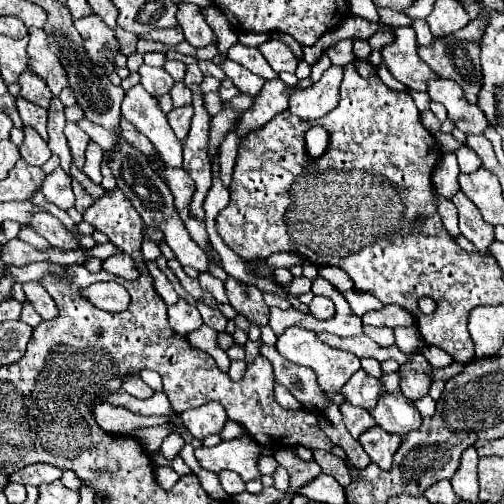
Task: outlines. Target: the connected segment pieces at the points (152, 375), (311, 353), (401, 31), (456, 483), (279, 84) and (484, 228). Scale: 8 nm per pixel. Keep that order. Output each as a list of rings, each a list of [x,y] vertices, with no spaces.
[[[141,371],[139,377],[149,385],[149,387],[155,390],[163,390],[162,378],[159,373],[155,373],[155,371]]]
[[[287,327],[285,333],[277,337],[277,345],[275,347],[291,363],[311,367],[317,373],[317,383],[319,383],[319,387],[325,393],[339,393],[341,387],[347,383],[347,379],[351,379],[353,373],[361,369],[359,359],[355,355],[325,345],[323,341],[317,339],[317,335],[313,331],[307,331],[307,329],[301,329],[301,327]]]
[[[411,27],[393,29],[393,43],[381,49],[383,65],[389,73],[413,91],[427,91],[427,81],[437,77],[429,65],[417,55],[417,39]]]
[[[475,447],[465,449],[461,455],[461,465],[451,479],[451,485],[457,491],[457,497],[471,501],[471,503],[479,501],[477,499],[477,491],[479,491],[479,487],[477,487],[477,461],[479,461],[479,455],[477,455]]]
[[[310,78],[299,80],[295,87],[289,87],[287,83],[283,83],[281,79],[271,79],[265,83],[265,87],[261,89],[259,97],[255,99],[253,107],[245,111],[243,121],[239,121],[239,137],[247,135],[253,129],[263,127],[267,121],[271,121],[277,113],[285,111],[289,105],[289,95],[293,95],[293,91],[305,89],[312,85]]]
[[[461,191],[455,197],[451,197],[451,201],[459,209],[461,235],[465,235],[477,247],[477,251],[489,253],[489,243],[493,243],[493,239],[495,239],[493,227],[483,221],[477,207],[473,207],[473,203]]]

